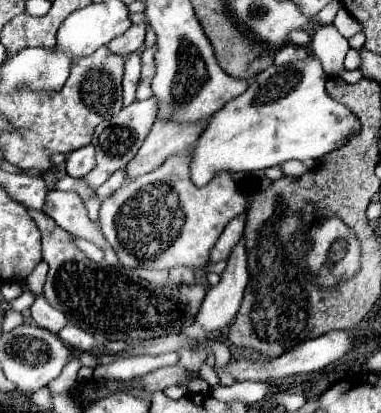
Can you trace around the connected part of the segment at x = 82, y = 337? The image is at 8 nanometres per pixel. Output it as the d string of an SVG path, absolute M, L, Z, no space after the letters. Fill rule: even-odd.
M65 325L61 331L59 331L59 337L61 341L67 345L67 347L73 347L73 349L81 349L81 351L93 351L95 347L95 339L91 333L75 327L75 325Z

